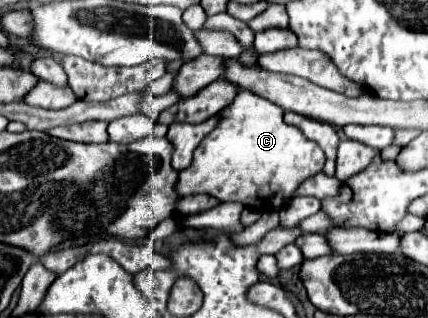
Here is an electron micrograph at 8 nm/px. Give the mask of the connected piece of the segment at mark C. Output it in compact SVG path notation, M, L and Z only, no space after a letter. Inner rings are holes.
M247 90L237 92L233 102L219 112L217 126L201 140L201 144L193 152L193 162L189 168L179 172L179 194L211 194L221 202L239 202L257 212L279 212L289 204L295 190L311 176L319 174L325 164L323 150L307 140L299 128L291 128L283 122L283 110Z

